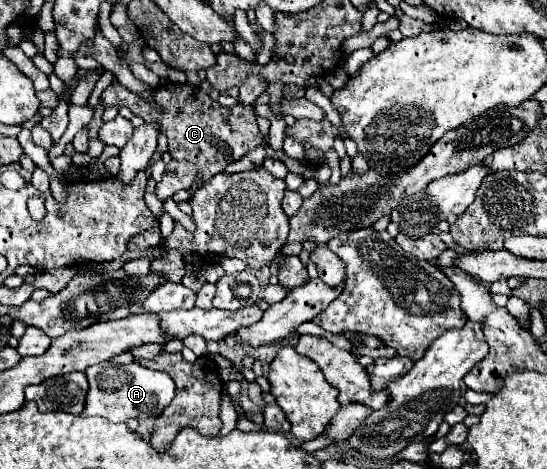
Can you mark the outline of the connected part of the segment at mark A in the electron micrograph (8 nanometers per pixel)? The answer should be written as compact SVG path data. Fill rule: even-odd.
M101 362L85 370L89 392L85 398L85 408L81 416L103 416L109 422L127 422L131 418L143 420L151 416L159 416L159 412L173 400L175 384L167 372L149 370L137 362L131 364L113 364Z

